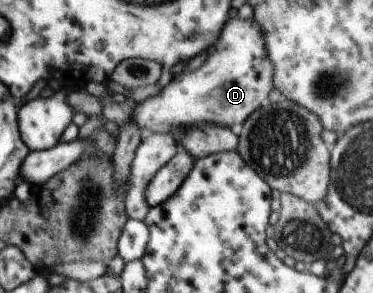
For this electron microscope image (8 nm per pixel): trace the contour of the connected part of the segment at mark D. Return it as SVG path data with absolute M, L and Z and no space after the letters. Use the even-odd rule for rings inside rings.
M240 17L227 20L219 39L208 52L202 68L184 72L158 94L148 97L133 110L133 121L146 133L170 133L179 142L179 132L201 122L230 126L246 120L262 106L275 88L274 65L265 49L265 34L253 19Z

